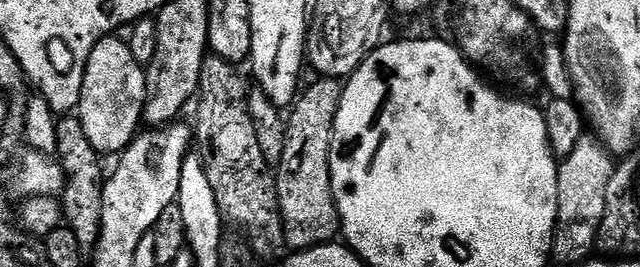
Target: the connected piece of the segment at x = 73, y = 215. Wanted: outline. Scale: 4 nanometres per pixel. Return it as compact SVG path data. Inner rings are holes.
M63 116L57 121L57 144L55 145L54 157L63 170L63 220L66 229L73 232L75 242L80 251L94 251L101 236L101 212L103 211L103 183L105 170L101 156L89 144L89 136L85 136L85 128L77 116Z

